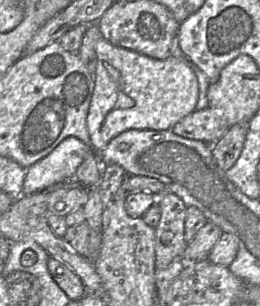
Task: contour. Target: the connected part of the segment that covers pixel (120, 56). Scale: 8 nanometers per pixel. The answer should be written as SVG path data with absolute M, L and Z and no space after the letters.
M100 37L95 46L94 90L86 118L91 146L101 153L110 140L127 130L166 131L193 113L199 96L192 68L175 55L164 60L115 46Z

